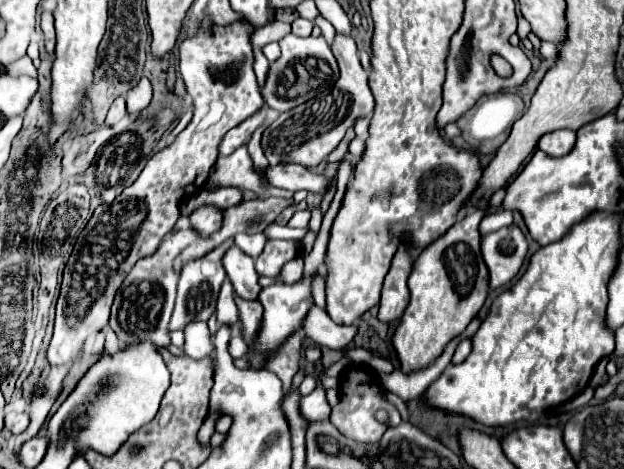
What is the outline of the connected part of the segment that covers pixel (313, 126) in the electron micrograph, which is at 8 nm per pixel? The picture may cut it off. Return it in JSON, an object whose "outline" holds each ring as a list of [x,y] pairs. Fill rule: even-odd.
{"outline":[[[337,32],[335,40],[331,44],[331,50],[333,50],[333,56],[337,58],[339,70],[341,70],[341,76],[335,82],[333,92],[321,92],[319,96],[315,96],[315,100],[309,100],[289,112],[281,114],[263,132],[261,146],[265,150],[269,164],[295,162],[295,164],[301,164],[307,168],[315,168],[325,160],[325,156],[329,156],[337,148],[337,144],[343,140],[347,128],[353,126],[359,116],[367,116],[373,112],[373,94],[369,90],[367,72],[363,70],[363,66],[359,62],[355,40],[351,36]]]}

